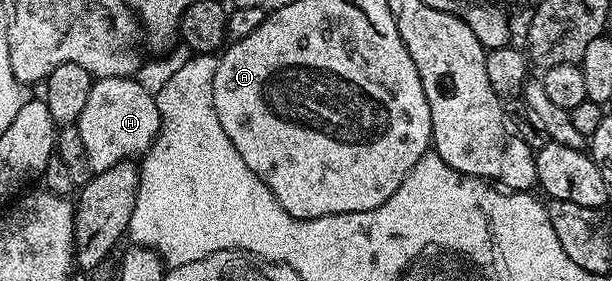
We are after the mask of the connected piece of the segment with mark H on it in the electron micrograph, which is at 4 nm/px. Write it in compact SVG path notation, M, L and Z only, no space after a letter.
M101 77L91 82L89 99L78 119L81 143L89 155L92 174L109 171L122 161L142 158L159 133L159 108L155 93L135 77Z

